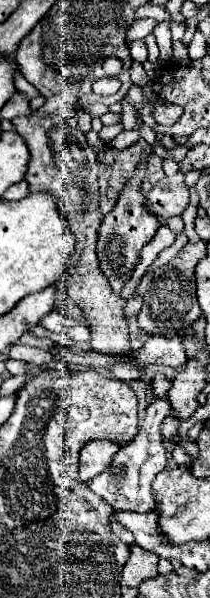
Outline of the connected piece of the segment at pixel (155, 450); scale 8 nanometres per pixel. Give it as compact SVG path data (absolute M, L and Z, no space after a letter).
M154 398L154 402L146 408L146 418L140 426L140 432L132 444L120 448L120 452L112 458L110 466L96 478L88 482L88 488L104 498L114 510L134 510L134 512L150 512L152 510L152 480L158 472L162 472L168 464L166 448L160 434L160 424L164 416L170 412L170 402L166 398Z

